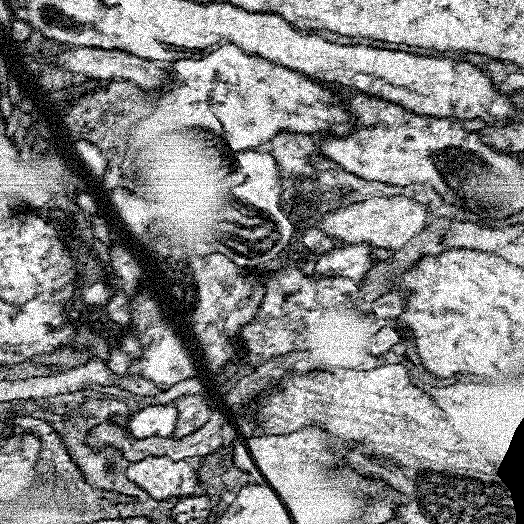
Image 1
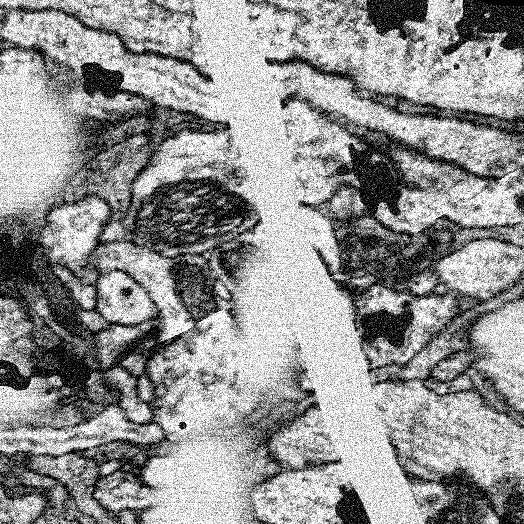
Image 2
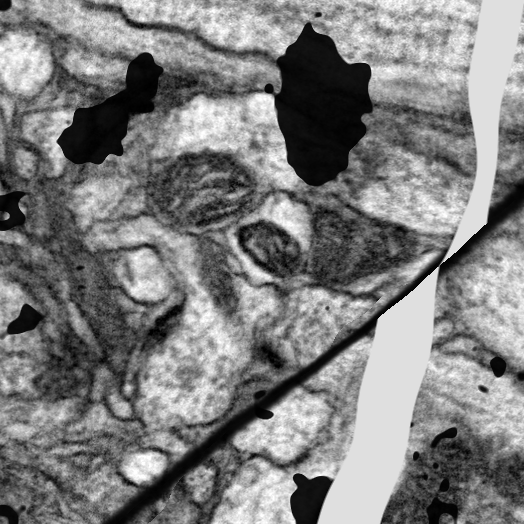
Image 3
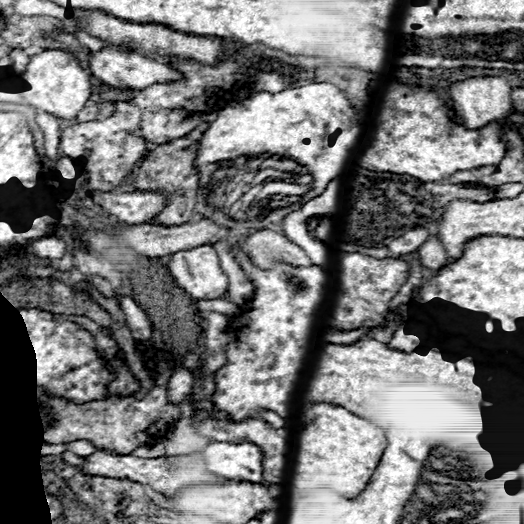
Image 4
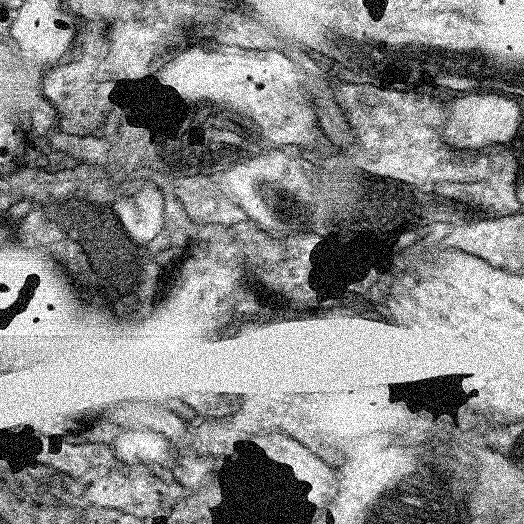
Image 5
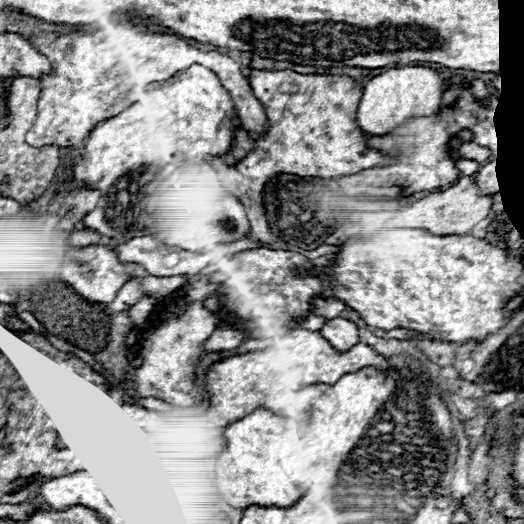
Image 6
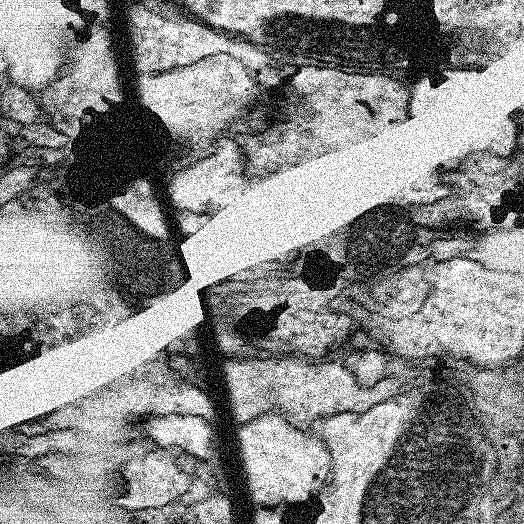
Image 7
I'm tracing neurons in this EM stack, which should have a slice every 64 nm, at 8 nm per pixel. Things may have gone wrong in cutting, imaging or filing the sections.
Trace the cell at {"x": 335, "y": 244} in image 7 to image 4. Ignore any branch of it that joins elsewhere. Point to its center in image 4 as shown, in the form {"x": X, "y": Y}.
{"x": 404, "y": 129}

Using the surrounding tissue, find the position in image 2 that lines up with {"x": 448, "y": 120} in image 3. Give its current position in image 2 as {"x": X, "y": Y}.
{"x": 467, "y": 122}

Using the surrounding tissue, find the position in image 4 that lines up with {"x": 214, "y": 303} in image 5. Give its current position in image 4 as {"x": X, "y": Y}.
{"x": 294, "y": 348}

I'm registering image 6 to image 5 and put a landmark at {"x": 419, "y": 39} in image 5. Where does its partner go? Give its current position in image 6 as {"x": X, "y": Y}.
{"x": 331, "y": 18}

